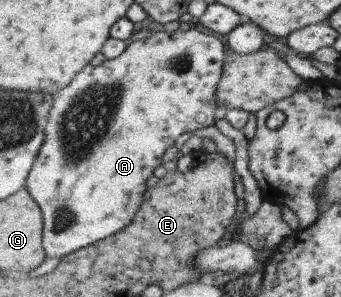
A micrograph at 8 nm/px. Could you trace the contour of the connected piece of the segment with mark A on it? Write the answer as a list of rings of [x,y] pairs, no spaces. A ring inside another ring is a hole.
[[[190,27],[190,29],[181,31],[176,30],[173,33],[167,33],[163,30],[153,33],[149,38],[143,38],[133,41],[121,56],[111,60],[106,59],[105,64],[101,66],[90,66],[83,68],[73,83],[69,87],[55,92],[54,107],[51,110],[50,120],[47,122],[46,142],[42,146],[38,159],[35,161],[34,168],[28,176],[26,187],[38,201],[42,208],[44,216],[44,239],[43,248],[47,258],[63,258],[73,254],[82,248],[89,247],[92,244],[105,240],[133,224],[135,216],[143,208],[145,202],[145,193],[149,190],[147,179],[153,176],[153,170],[163,164],[165,152],[172,146],[175,146],[175,140],[183,134],[198,132],[203,128],[209,128],[215,124],[215,112],[217,112],[217,96],[220,83],[222,82],[222,73],[226,56],[229,54],[229,48],[219,38],[213,34],[207,34],[199,28]]]

